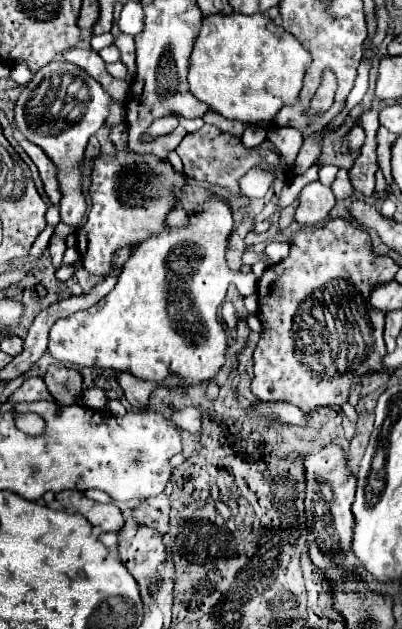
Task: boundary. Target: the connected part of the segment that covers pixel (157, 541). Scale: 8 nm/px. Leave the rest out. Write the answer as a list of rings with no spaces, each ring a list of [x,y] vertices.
[[[141,524],[133,538],[119,542],[119,554],[131,576],[137,580],[143,600],[147,600],[147,582],[155,580],[157,566],[165,560],[161,534],[155,528]]]

